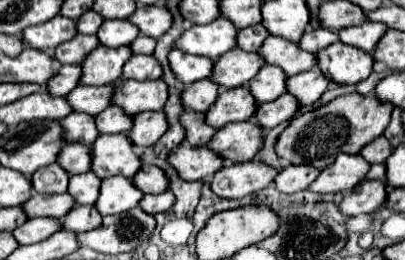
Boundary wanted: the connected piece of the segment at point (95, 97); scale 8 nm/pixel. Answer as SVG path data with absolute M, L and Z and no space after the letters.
M114 82L106 86L76 86L66 96L66 100L76 112L94 116L106 110L106 106L110 106L110 94L114 94L114 86Z

